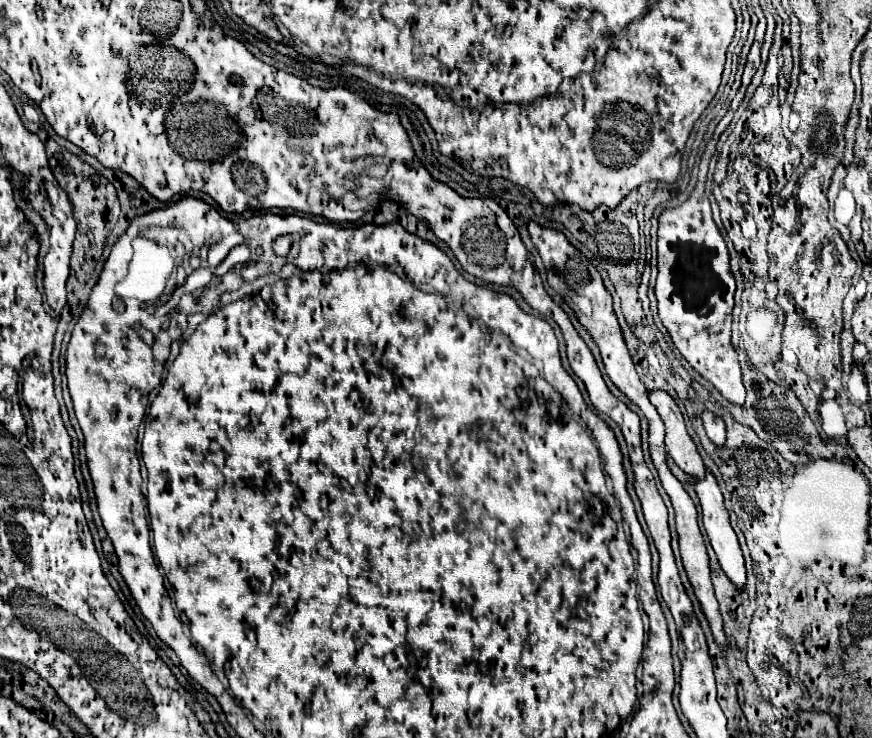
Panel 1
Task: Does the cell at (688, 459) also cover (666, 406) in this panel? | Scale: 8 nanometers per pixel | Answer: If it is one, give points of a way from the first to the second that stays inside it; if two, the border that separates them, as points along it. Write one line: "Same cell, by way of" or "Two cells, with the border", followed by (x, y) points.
Same cell, by way of (675, 433)

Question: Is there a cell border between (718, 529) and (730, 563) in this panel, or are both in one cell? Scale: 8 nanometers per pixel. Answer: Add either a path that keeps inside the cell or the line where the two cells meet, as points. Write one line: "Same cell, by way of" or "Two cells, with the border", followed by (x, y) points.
Same cell, by way of (727, 546)

